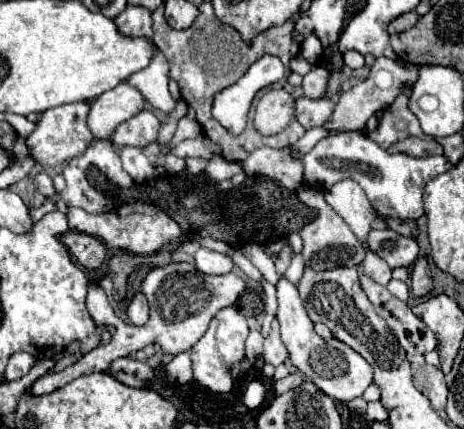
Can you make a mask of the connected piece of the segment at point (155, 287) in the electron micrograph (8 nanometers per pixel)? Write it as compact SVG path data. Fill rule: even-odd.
M174 262L174 264L168 264L164 268L150 270L142 282L142 292L150 304L150 318L144 326L132 326L132 324L123 322L116 316L104 290L98 284L92 284L88 290L86 306L88 306L88 312L90 312L96 325L114 326L116 328L110 344L94 348L92 352L84 354L78 362L74 362L72 366L64 368L58 374L44 374L40 380L36 380L30 386L32 394L38 394L38 396L48 394L48 392L62 388L66 382L72 382L78 376L92 374L92 372L104 372L112 360L128 356L128 352L142 350L144 346L148 346L152 342L158 344L164 354L172 354L172 356L190 350L196 344L196 340L200 340L200 336L206 332L212 316L216 312L220 312L222 308L232 306L238 300L238 296L244 292L244 282L234 272L228 272L222 276L208 276L208 274L198 272L192 264Z

